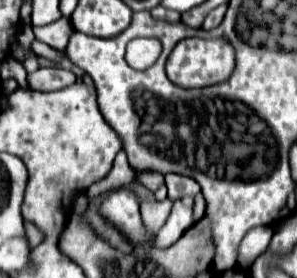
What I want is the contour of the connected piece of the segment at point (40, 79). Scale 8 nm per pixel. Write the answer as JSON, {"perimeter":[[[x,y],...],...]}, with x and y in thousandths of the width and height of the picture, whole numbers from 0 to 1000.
{"perimeter":[[[135,241],[121,263],[94,270],[94,306],[101,320],[121,327],[195,327],[249,299],[256,299],[256,270],[202,241]]]}

